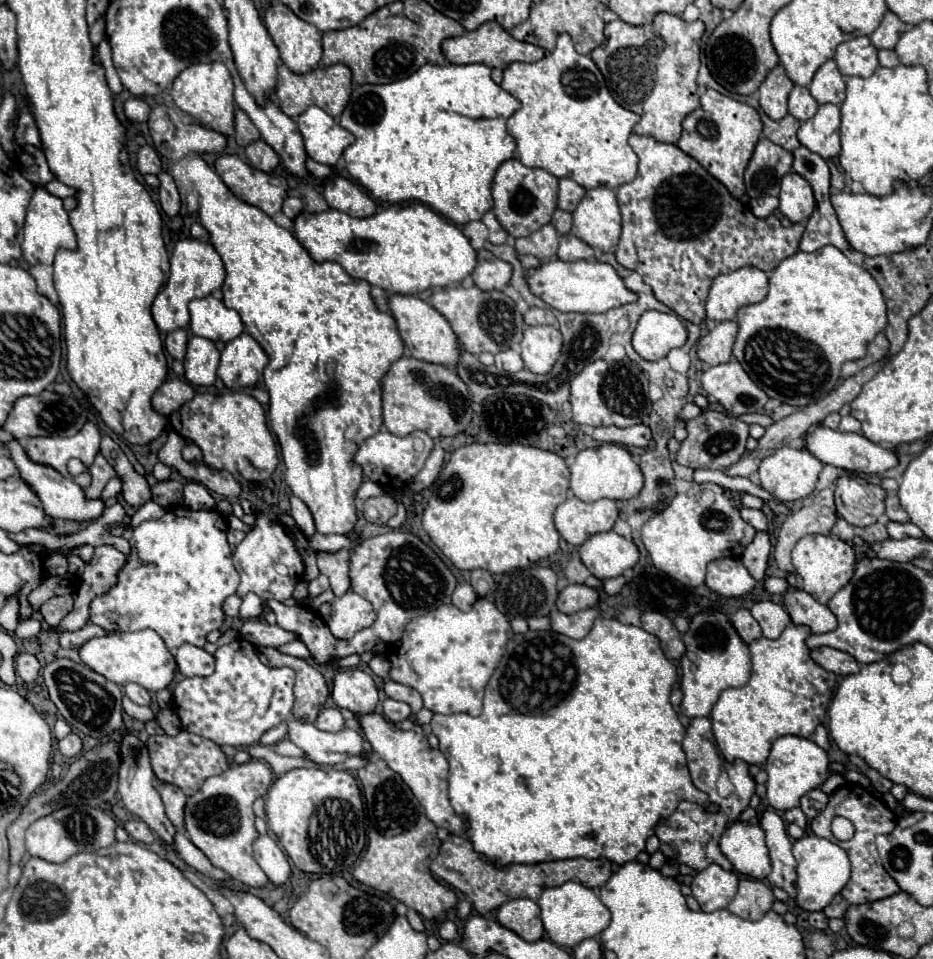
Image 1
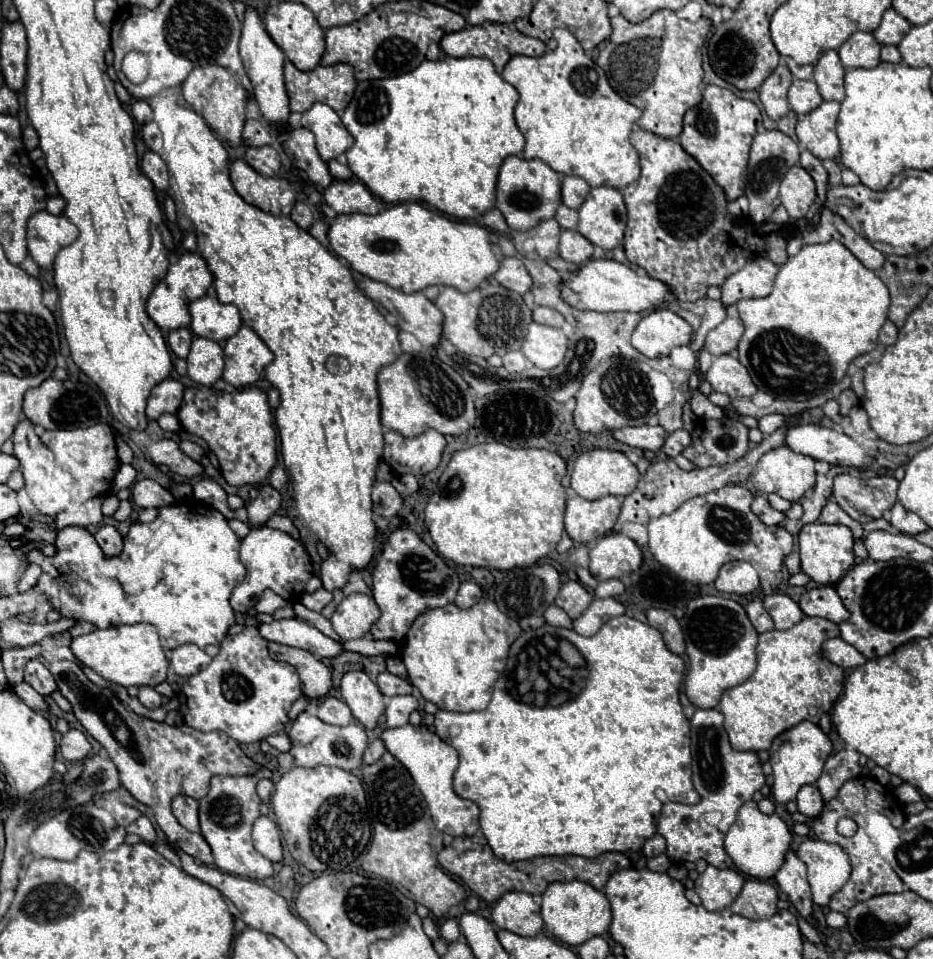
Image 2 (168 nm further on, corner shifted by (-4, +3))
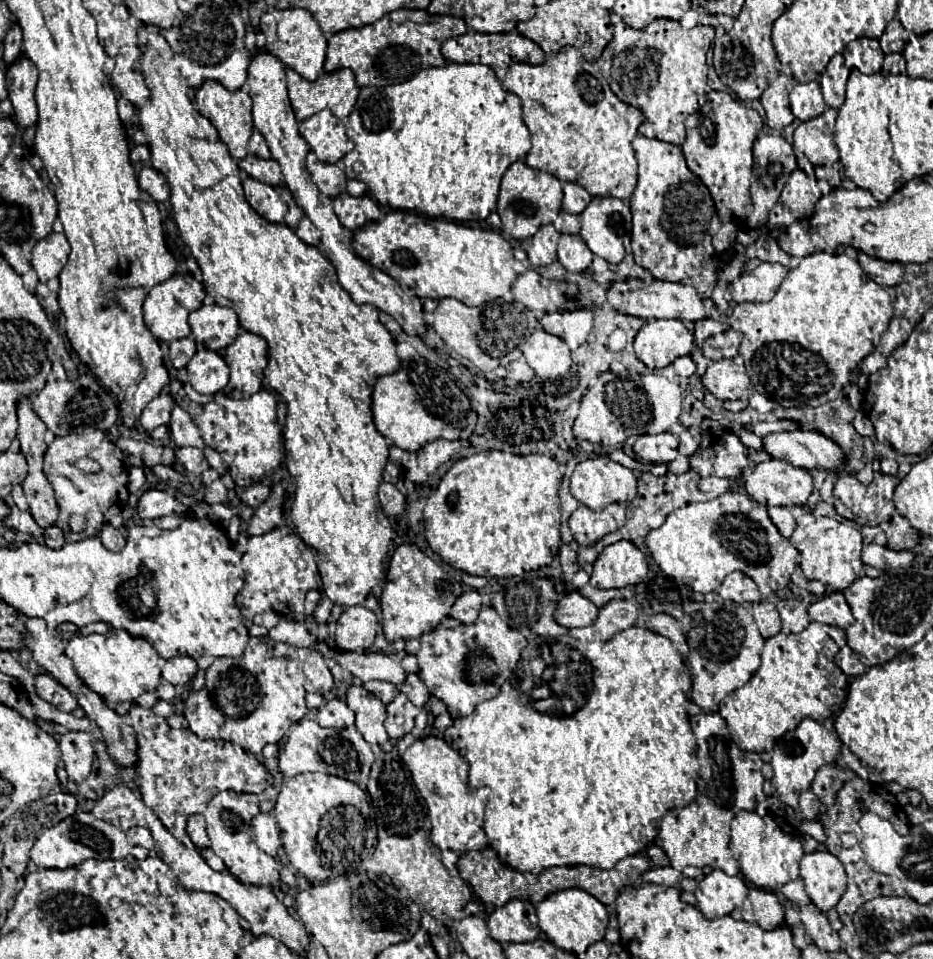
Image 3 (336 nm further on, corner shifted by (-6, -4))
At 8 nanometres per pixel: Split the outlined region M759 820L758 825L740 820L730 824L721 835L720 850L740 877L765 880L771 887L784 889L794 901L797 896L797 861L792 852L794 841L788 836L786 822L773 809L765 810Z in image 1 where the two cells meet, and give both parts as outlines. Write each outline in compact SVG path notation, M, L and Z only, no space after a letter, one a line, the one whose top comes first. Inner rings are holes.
M773 809L765 810L759 820L760 827L766 834L766 846L772 865L772 872L766 882L771 887L784 889L794 901L797 896L797 861L792 852L794 841L788 836L786 822Z
M739 820L724 830L720 850L740 877L766 881L772 865L765 838L760 824Z

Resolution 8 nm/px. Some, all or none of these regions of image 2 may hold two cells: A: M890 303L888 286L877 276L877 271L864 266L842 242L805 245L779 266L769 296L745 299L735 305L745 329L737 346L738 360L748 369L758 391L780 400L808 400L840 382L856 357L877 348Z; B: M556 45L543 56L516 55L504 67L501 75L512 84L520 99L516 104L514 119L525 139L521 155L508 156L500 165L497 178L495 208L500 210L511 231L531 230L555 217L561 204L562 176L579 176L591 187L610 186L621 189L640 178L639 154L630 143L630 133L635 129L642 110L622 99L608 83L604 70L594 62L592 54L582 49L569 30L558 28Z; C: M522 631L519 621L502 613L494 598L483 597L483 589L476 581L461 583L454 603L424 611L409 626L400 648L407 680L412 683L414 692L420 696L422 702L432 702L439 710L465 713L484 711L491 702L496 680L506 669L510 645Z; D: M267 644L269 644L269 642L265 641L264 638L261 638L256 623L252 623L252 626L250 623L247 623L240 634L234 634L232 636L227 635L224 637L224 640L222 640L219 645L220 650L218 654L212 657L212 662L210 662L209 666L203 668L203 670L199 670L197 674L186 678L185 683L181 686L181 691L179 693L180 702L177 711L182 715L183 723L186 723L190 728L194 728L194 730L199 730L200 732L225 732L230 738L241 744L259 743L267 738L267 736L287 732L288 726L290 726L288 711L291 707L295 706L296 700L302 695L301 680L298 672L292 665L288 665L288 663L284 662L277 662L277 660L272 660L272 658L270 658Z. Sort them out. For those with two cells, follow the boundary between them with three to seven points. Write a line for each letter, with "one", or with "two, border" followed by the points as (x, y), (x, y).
A: one
B: two, border (521, 155), (527, 159), (540, 159), (562, 175)
C: two, border (483, 597), (468, 608), (462, 608), (453, 603)
D: one

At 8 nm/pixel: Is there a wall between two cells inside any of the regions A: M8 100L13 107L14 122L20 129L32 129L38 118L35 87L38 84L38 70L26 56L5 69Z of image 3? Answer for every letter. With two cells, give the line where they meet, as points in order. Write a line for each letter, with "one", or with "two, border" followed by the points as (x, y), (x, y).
A: one

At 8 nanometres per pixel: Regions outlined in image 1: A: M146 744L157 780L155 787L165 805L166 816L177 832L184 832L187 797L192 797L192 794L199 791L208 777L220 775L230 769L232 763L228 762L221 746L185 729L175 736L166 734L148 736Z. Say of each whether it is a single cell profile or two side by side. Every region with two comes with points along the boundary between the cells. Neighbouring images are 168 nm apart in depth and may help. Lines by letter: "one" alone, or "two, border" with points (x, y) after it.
A: two, border (157, 782), (174, 784), (187, 796)

